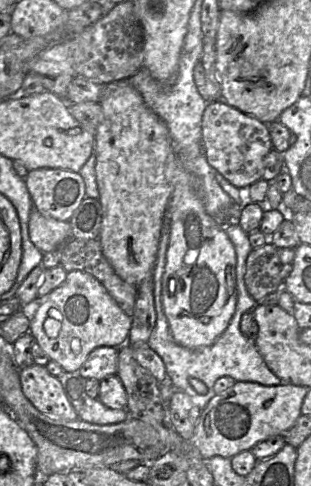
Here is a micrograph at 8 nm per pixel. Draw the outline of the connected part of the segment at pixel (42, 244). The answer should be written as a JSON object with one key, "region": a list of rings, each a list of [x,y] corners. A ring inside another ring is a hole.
{"region":[[[32,202],[32,211],[28,223],[29,237],[32,243],[43,253],[60,250],[71,238],[69,221],[59,221],[42,215]]]}

